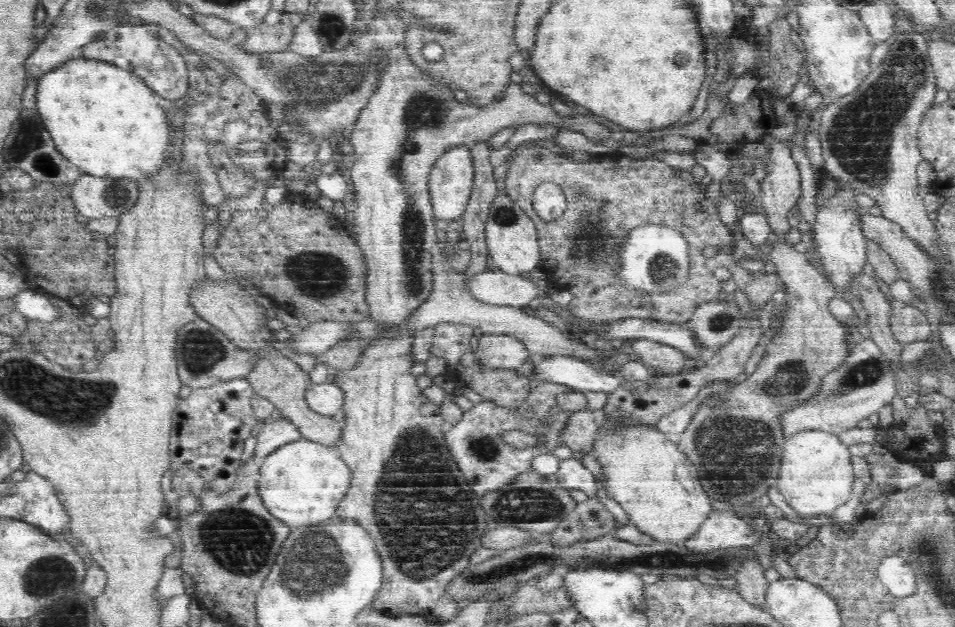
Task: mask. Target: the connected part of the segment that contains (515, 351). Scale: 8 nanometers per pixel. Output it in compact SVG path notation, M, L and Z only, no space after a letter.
M486 333L479 338L475 351L478 360L488 368L515 370L526 364L529 351L526 346L510 335Z

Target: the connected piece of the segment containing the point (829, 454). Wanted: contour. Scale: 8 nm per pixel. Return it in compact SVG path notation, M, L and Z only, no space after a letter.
M805 430L790 436L790 438L786 438L786 444L783 446L783 450L781 452L781 460L780 464L782 464L782 468L778 470L776 484L775 487L780 492L780 494L784 497L784 500L792 507L794 510L803 517L809 516L818 516L819 514L831 515L838 506L842 506L849 502L852 497L852 488L854 488L854 466L852 466L852 458L848 447L842 444L842 441L837 437L837 435L833 435L820 430Z

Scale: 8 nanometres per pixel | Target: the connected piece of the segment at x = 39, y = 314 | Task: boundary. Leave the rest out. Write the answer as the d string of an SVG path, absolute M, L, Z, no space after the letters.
M28 289L16 296L16 311L27 319L36 319L43 323L52 323L60 317L60 311L38 292Z

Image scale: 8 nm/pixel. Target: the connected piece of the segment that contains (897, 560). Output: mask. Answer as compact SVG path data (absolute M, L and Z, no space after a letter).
M888 556L878 566L876 578L883 588L896 598L906 598L916 592L916 576L912 566L902 562L900 556Z

